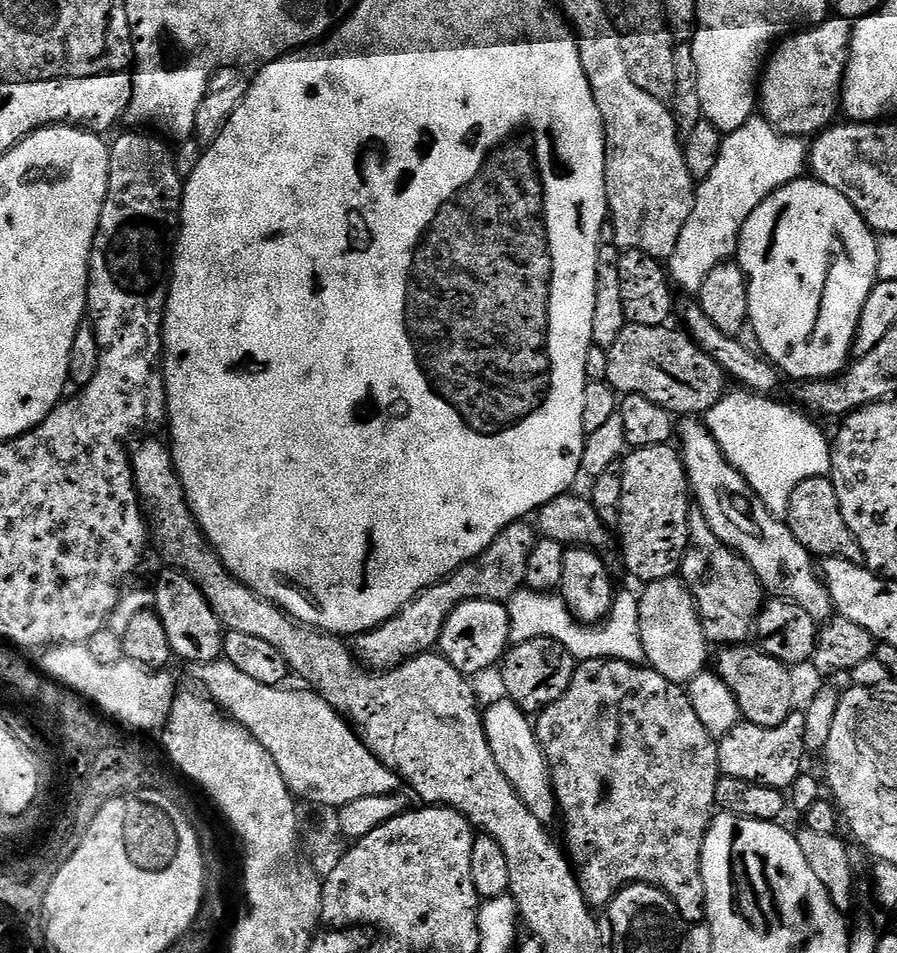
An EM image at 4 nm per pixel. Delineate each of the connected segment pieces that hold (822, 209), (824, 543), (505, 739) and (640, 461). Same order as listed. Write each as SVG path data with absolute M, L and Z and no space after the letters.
M815 178L784 184L746 218L746 226L740 231L738 263L748 276L750 327L758 334L760 352L785 377L792 376L793 381L825 380L827 376L838 376L845 371L866 298L870 298L870 290L878 282L876 241L860 211L838 194L838 190Z
M828 476L806 478L790 494L790 506L786 513L788 529L798 538L809 552L816 558L841 556L847 560L863 561L864 551L854 538L850 526L846 526L846 518L842 518L842 510L838 506L838 494L834 494L834 486Z
M507 698L496 700L492 705L487 705L483 713L486 738L490 742L490 750L498 762L498 766L510 782L518 790L523 801L536 818L546 826L551 825L551 820L558 816L556 803L556 789L552 787L552 770L548 767L548 759L536 737L536 729L529 713L519 708L514 701Z
M663 444L629 451L622 465L622 519L618 530L624 539L624 564L643 582L671 580L681 571L694 515L684 458L679 447Z

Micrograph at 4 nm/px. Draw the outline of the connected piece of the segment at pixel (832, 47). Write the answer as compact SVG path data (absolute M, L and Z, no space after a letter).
M832 14L822 23L797 30L775 45L774 51L767 57L758 84L758 108L764 119L769 120L779 132L787 136L812 138L837 119L842 108L852 25L853 21Z

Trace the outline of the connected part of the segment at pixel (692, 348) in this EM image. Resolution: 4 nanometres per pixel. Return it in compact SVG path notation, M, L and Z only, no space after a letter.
M625 323L622 334L608 349L607 381L617 393L638 394L658 402L673 417L696 418L723 401L720 399L730 377L715 358L694 343L687 331L672 327Z

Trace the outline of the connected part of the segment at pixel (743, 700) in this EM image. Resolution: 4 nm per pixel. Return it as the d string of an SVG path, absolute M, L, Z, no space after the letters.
M747 643L721 647L717 651L720 653L717 656L715 653L714 656L714 672L728 685L734 697L737 698L741 715L747 723L758 726L782 726L782 722L786 722L786 718L790 718L798 708L798 704L796 704L796 680L792 677L793 669L789 665L783 664L778 658L761 652L759 647L748 647Z

